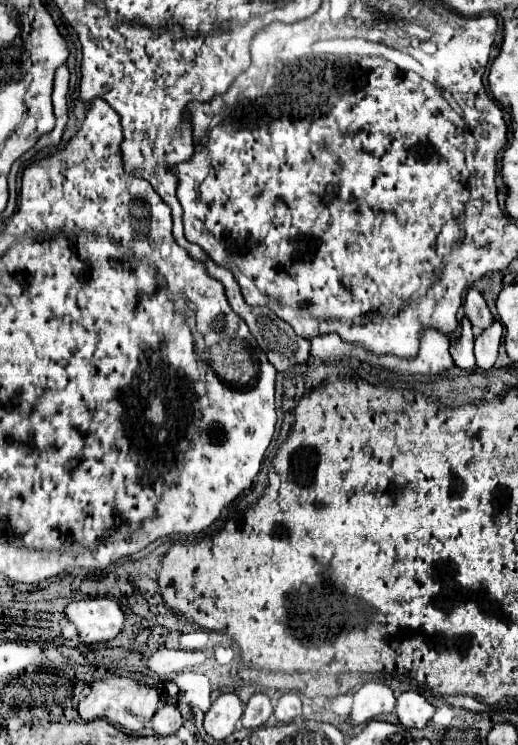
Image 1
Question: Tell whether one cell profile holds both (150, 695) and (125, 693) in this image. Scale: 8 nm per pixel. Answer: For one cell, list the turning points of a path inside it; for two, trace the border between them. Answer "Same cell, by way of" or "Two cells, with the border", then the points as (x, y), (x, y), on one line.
Same cell, by way of (142, 699)

